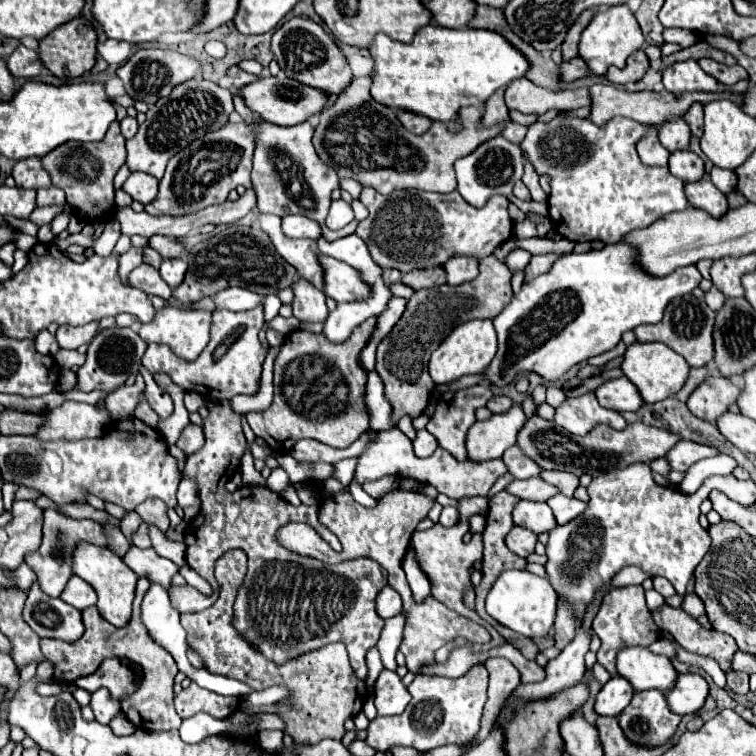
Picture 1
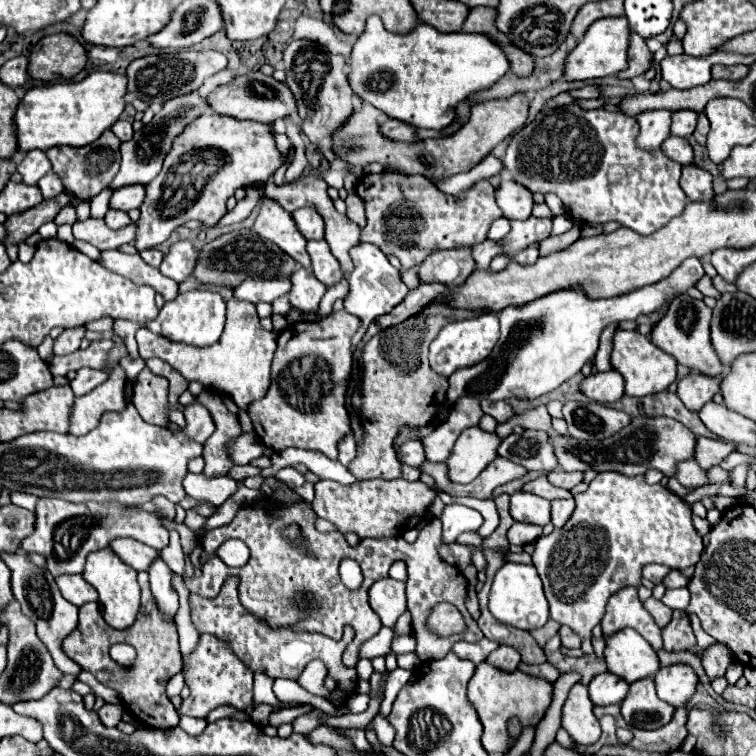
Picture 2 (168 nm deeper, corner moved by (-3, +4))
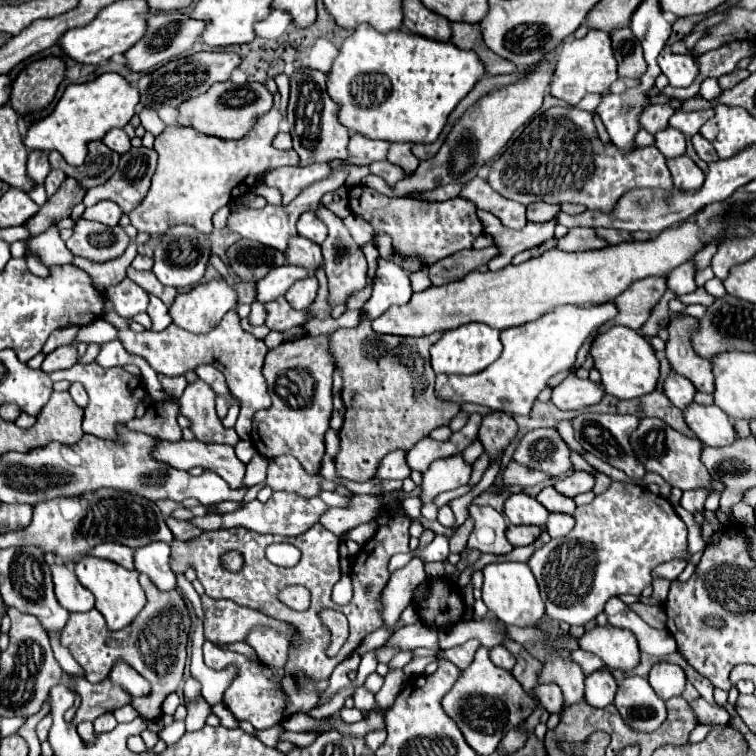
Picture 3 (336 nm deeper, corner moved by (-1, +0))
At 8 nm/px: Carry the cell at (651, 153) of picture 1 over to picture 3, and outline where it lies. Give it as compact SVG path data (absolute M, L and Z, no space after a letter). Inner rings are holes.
M652 104L644 108L644 112L638 116L638 122L644 130L648 130L650 134L656 134L668 126L668 120L674 112L676 110L670 104Z

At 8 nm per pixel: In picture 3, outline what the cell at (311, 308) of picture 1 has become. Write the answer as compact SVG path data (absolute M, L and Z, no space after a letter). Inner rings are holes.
M308 276L308 278L292 284L292 288L286 292L284 298L290 302L292 308L306 310L312 306L316 294L318 294L318 280L316 280L316 276Z

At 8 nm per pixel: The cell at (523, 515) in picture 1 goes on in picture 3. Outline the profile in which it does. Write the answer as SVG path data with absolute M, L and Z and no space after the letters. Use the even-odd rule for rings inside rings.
M520 492L520 494L510 494L510 498L504 504L504 514L512 524L544 526L550 512L536 498Z

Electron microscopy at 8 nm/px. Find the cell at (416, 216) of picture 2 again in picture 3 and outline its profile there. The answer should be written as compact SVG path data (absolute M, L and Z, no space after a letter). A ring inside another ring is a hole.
M354 186L348 200L350 210L362 216L374 232L386 232L392 238L394 252L402 252L402 256L422 256L424 264L434 264L458 250L472 248L474 238L482 234L478 208L462 196L444 202L424 202L414 198L390 198L368 186Z

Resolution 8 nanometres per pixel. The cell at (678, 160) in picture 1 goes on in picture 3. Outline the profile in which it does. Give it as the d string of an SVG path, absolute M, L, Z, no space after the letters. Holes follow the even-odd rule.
M666 128L654 136L654 146L666 158L678 158L686 152L686 138L682 132L678 132L674 128Z

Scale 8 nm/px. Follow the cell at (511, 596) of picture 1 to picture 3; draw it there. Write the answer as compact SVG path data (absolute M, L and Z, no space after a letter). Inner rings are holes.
M500 562L484 566L484 586L482 586L482 600L488 610L510 626L536 626L544 616L544 604L538 592L536 578L528 564L522 562Z

